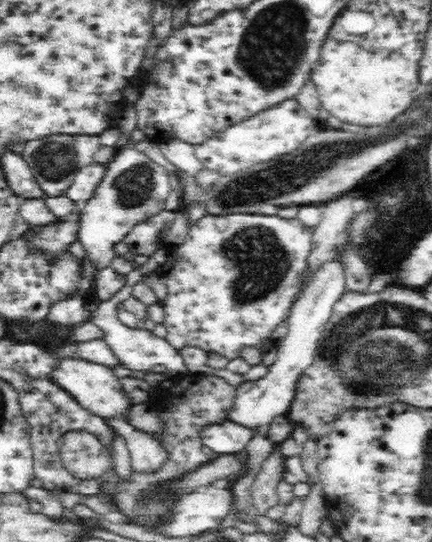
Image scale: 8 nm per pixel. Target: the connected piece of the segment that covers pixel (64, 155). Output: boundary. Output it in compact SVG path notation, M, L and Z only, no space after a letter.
M52 134L40 139L25 141L25 147L21 156L33 171L40 189L44 192L44 198L64 196L67 193L66 191L68 191L68 187L72 185L72 174L76 171L72 143L76 143L76 141L82 141L82 137Z

